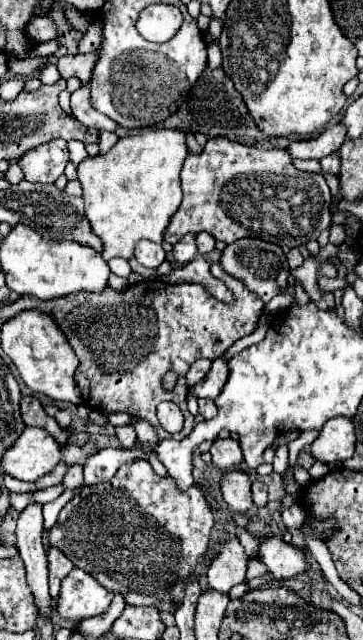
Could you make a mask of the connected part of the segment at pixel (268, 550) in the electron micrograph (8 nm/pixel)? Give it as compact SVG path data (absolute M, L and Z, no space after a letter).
M280 537L266 539L260 545L260 561L268 567L272 581L290 579L298 573L308 571L304 553L290 543L284 543Z

